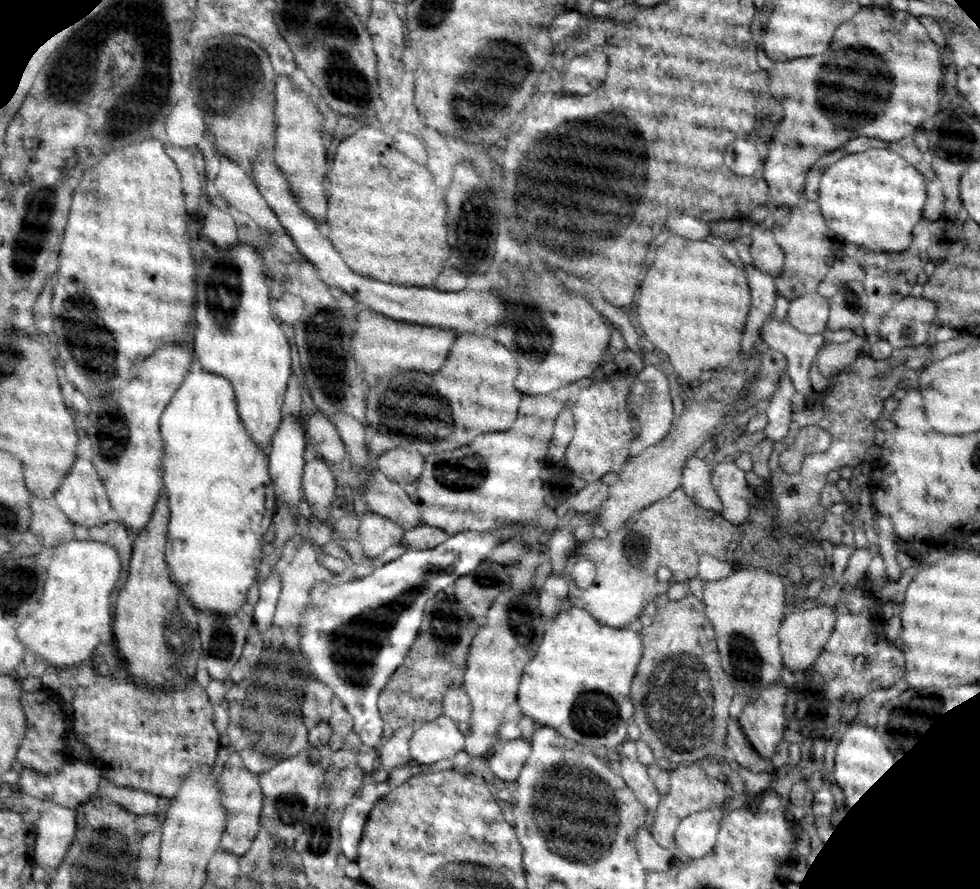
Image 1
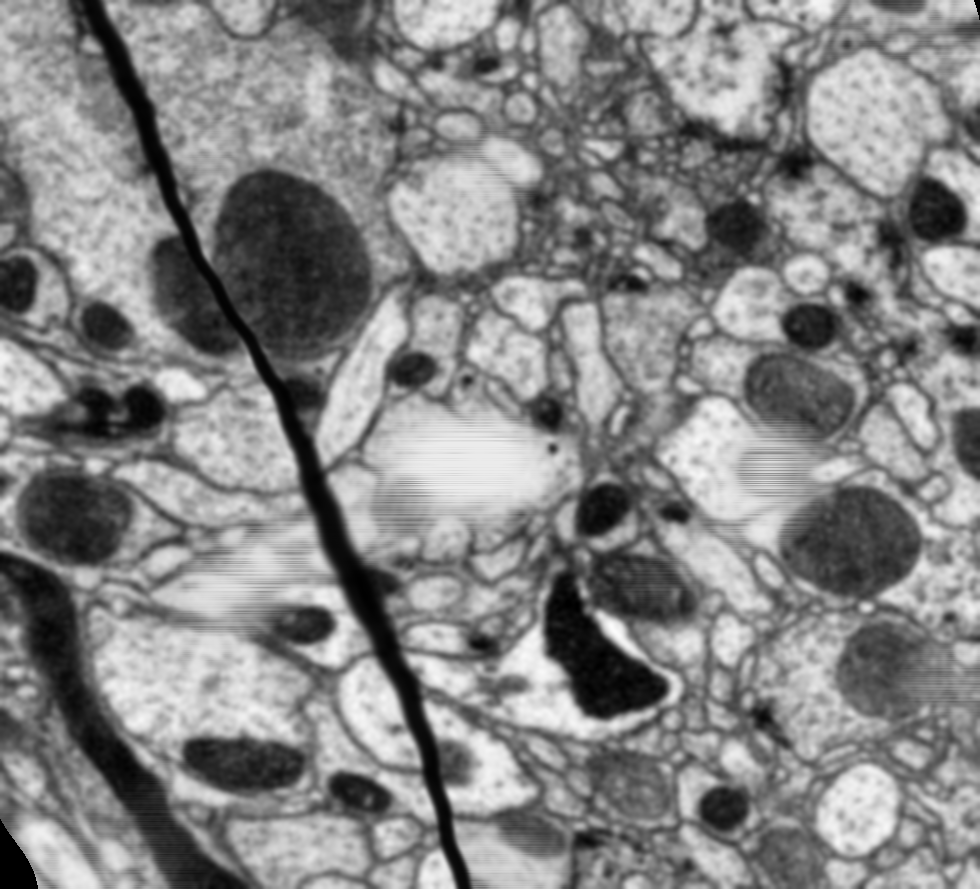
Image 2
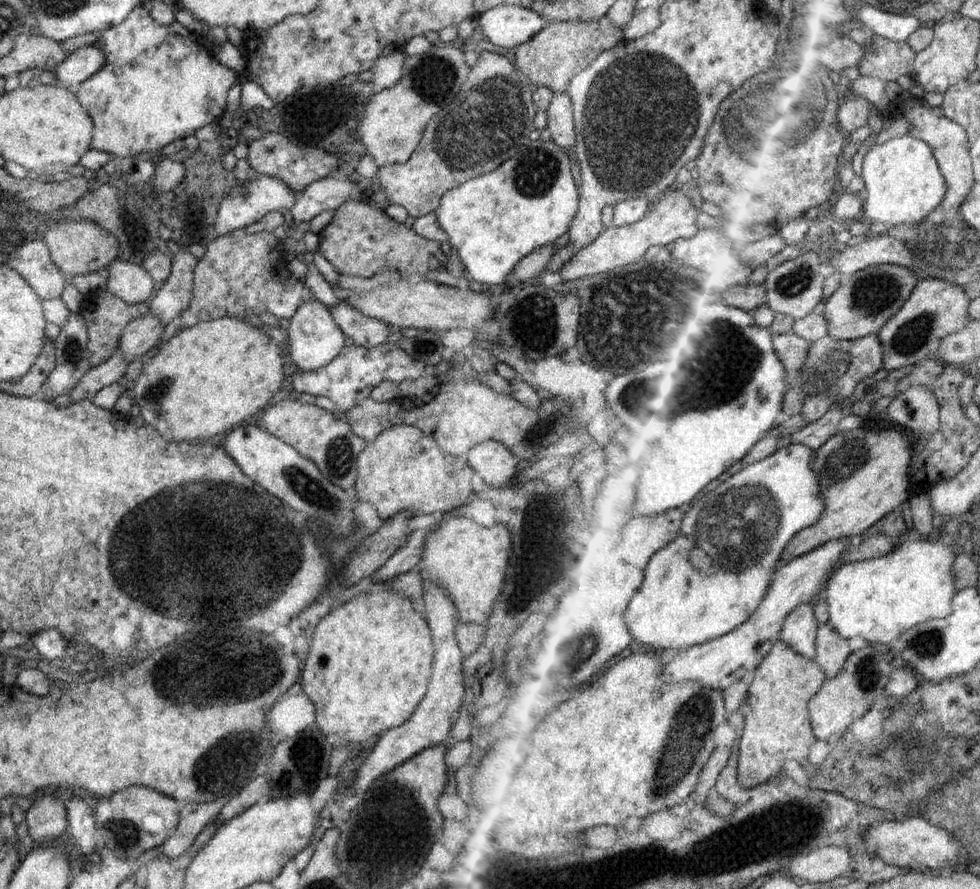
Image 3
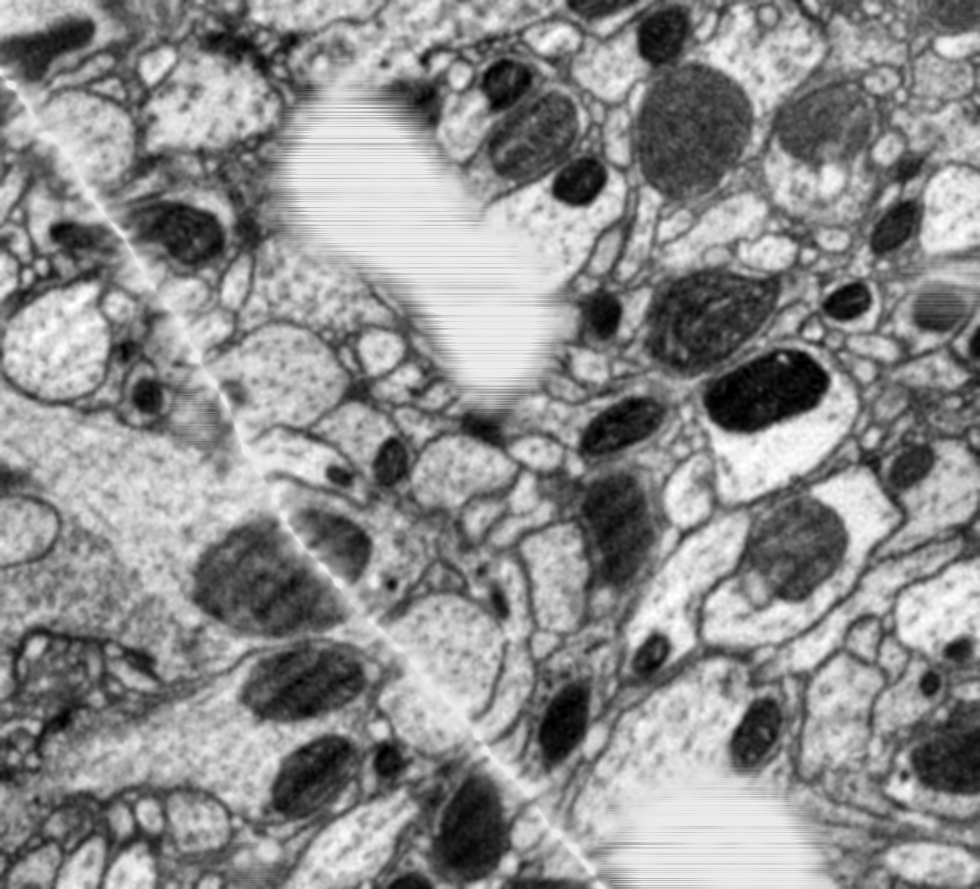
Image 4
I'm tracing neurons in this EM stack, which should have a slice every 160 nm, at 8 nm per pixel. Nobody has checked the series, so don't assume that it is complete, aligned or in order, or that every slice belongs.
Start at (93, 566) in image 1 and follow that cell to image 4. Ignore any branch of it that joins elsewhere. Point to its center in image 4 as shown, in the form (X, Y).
(952, 620)

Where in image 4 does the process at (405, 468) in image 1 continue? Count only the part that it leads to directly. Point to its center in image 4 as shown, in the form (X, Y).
(540, 453)

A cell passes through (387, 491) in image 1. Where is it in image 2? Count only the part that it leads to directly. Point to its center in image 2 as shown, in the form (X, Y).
(505, 561)

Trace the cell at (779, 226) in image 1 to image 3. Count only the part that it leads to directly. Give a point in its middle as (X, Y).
(106, 320)

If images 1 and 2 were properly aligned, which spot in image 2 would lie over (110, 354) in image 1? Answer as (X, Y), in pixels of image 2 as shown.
(253, 737)

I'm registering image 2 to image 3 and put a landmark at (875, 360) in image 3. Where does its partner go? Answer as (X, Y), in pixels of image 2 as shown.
(668, 848)

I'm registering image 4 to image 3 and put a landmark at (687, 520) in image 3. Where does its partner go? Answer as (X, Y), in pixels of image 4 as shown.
(736, 542)

